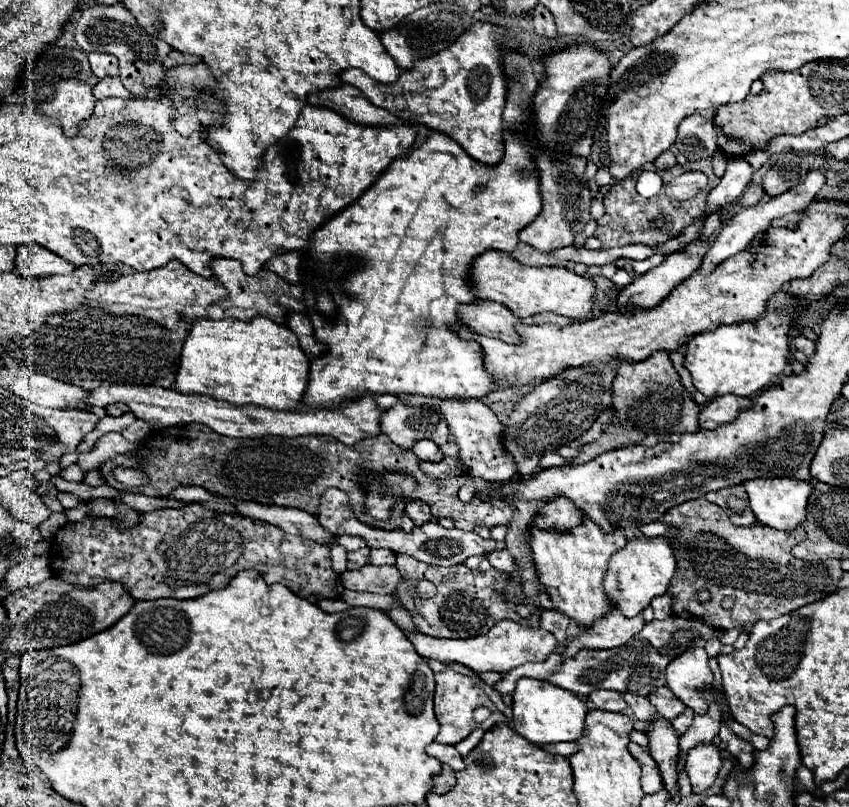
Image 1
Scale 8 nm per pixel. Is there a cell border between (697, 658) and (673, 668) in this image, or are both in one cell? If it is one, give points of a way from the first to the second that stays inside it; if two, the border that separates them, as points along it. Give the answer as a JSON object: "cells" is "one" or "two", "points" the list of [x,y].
{"cells":"one","points":[[688,668]]}

